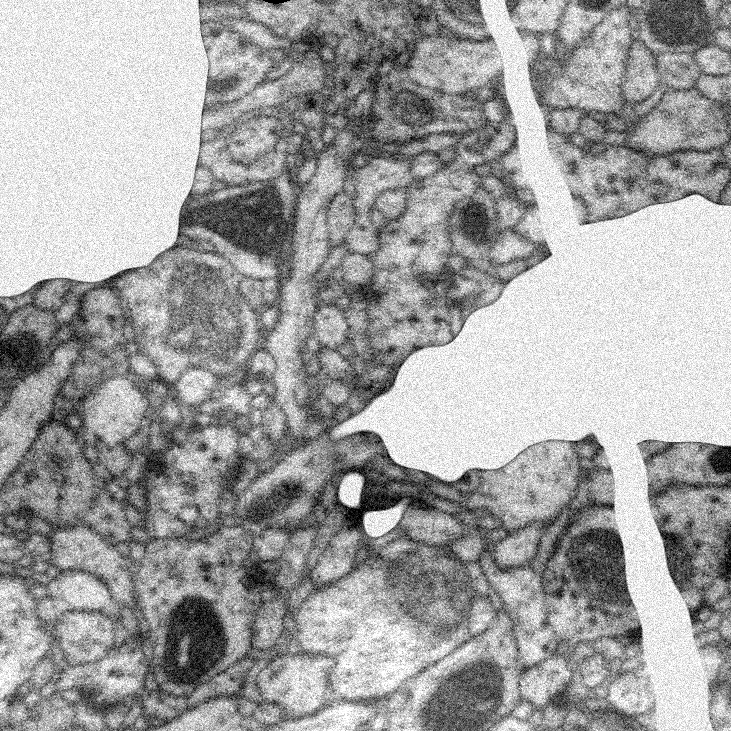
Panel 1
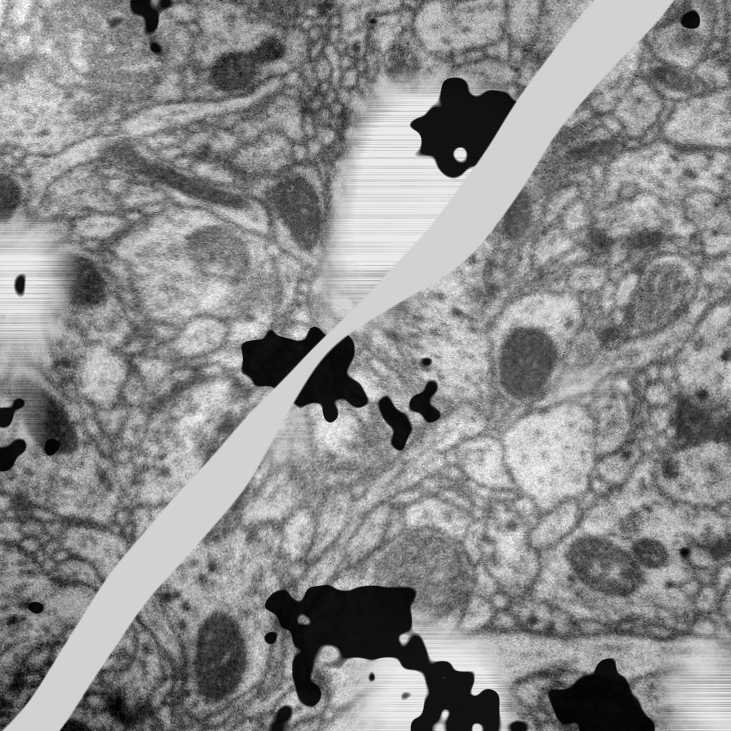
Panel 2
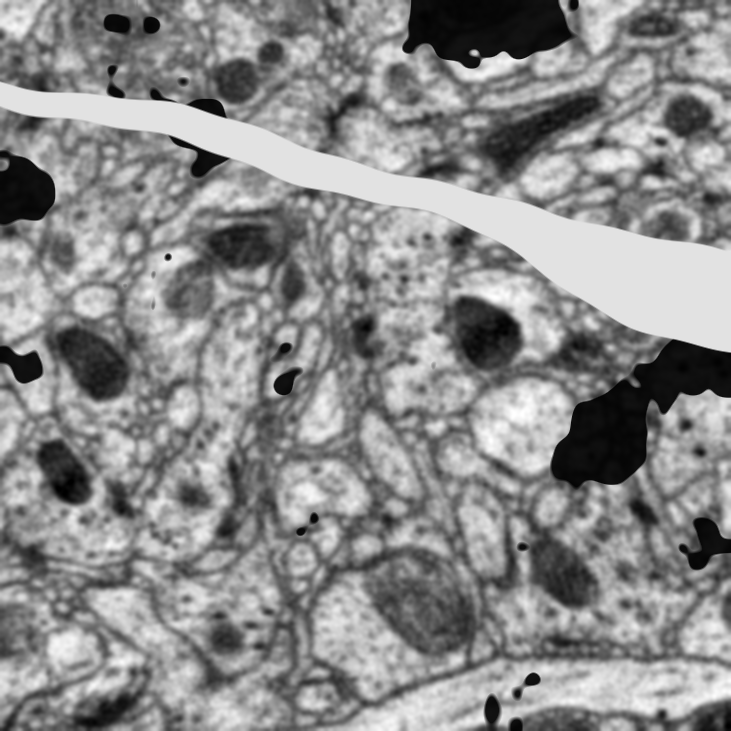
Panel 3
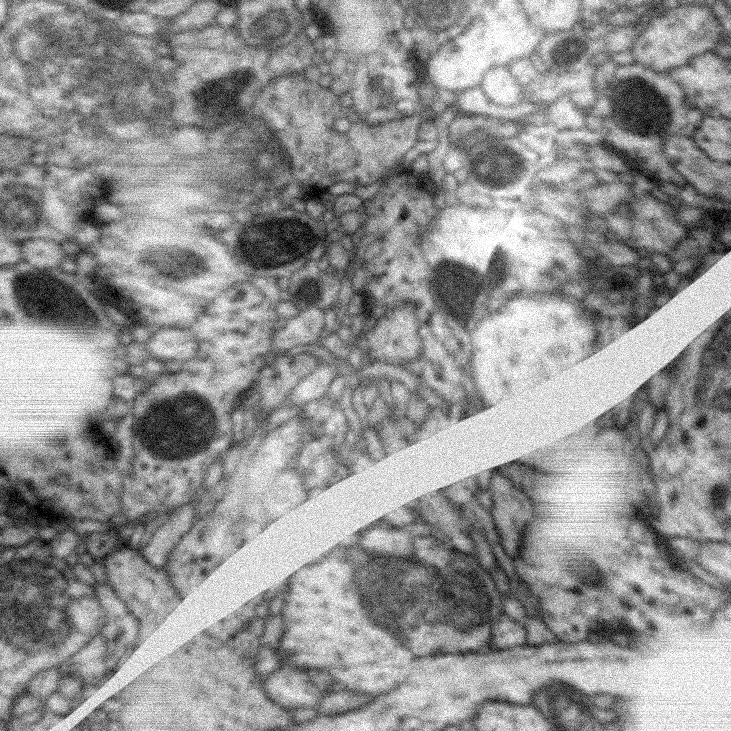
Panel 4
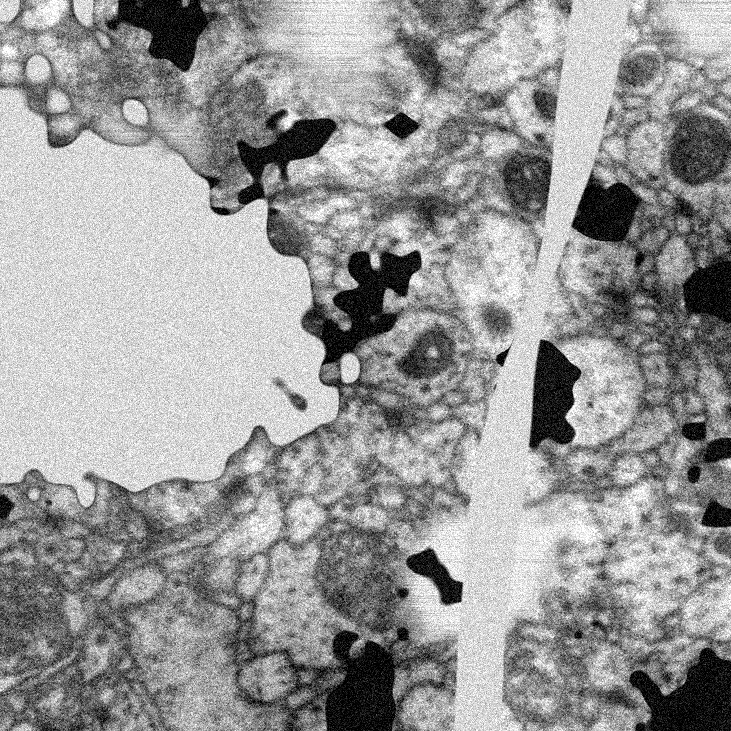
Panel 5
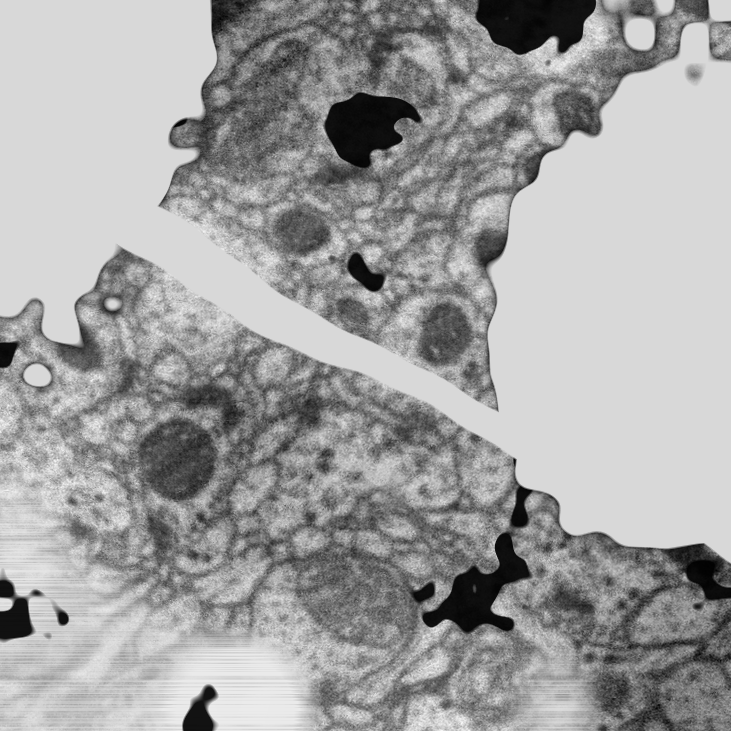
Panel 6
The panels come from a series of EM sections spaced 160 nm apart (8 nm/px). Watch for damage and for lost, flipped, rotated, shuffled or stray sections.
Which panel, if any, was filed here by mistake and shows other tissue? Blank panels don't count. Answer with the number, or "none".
none

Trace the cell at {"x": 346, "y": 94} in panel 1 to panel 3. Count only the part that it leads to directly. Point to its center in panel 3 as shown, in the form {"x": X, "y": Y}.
{"x": 369, "y": 2}

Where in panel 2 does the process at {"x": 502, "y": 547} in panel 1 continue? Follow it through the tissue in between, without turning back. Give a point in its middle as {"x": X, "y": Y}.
{"x": 553, "y": 525}

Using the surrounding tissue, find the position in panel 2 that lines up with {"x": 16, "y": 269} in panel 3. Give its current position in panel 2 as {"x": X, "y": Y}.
{"x": 8, "y": 199}

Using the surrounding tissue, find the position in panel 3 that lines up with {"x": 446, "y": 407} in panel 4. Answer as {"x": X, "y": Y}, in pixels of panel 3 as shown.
{"x": 454, "y": 417}

